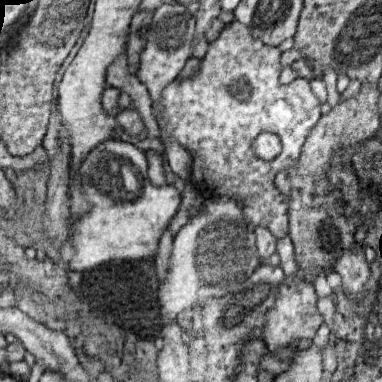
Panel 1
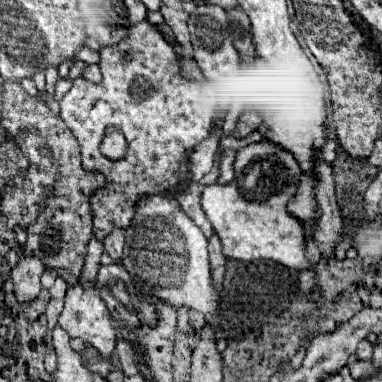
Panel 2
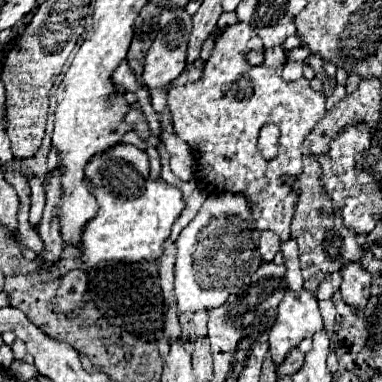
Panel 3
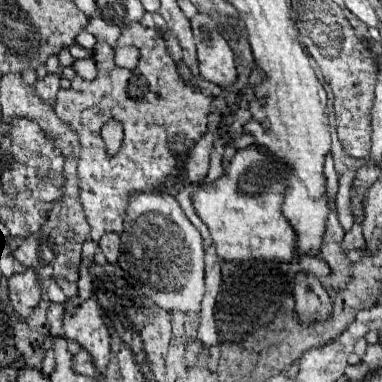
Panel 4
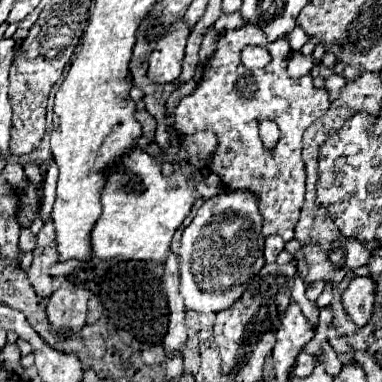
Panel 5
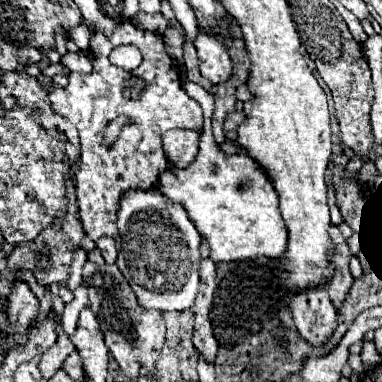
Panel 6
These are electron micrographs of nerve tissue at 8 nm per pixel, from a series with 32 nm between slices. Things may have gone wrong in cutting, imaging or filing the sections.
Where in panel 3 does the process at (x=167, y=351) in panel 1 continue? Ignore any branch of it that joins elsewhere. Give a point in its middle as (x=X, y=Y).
(x=178, y=377)

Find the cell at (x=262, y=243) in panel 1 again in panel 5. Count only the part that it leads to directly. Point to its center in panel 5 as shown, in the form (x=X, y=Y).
(x=274, y=244)

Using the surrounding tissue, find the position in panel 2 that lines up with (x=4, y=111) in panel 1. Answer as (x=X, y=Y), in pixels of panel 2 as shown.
(x=377, y=111)

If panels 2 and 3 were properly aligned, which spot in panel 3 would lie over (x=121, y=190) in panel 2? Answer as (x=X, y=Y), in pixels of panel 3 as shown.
(x=260, y=190)

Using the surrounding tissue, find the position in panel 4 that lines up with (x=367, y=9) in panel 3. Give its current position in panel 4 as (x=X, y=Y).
(x=14, y=9)

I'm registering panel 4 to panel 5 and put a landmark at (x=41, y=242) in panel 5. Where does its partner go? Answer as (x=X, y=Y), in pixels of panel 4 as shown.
(x=340, y=242)

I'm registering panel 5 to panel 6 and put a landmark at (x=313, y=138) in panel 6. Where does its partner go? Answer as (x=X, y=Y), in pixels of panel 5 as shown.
(x=68, y=138)

